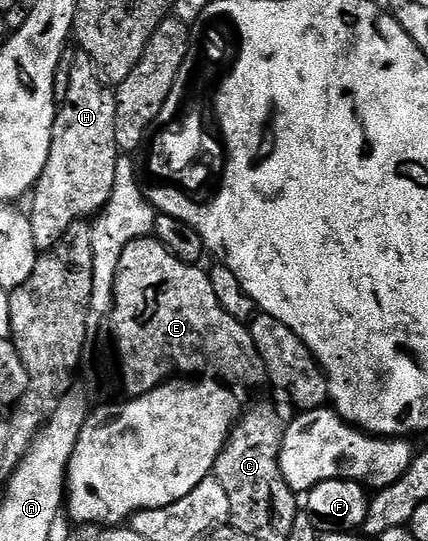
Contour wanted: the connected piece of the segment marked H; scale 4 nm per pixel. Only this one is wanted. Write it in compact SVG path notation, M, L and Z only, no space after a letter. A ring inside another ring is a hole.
M83 52L73 57L71 83L67 87L65 100L60 102L57 118L51 135L51 151L47 155L47 167L31 190L33 206L27 209L27 216L38 242L56 243L66 236L65 233L76 221L84 217L92 218L104 209L111 199L115 187L115 167L119 160L119 150L115 143L114 94L97 78L91 59Z

